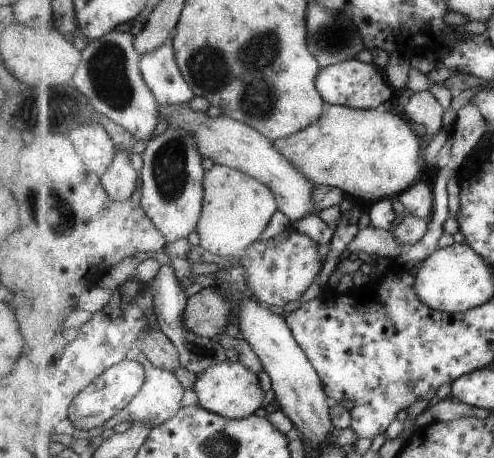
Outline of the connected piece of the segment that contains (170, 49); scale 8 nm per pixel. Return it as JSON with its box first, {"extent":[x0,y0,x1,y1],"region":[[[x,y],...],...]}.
{"extent":[140,32,195,104],"region":[[[174,32],[168,41],[145,53],[140,60],[142,75],[160,104],[186,103],[195,96],[178,65],[173,37]]]}

